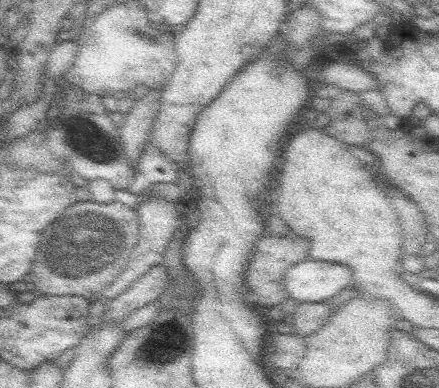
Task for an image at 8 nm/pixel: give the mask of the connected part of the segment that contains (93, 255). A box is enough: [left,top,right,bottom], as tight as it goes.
[29,200,140,302]

